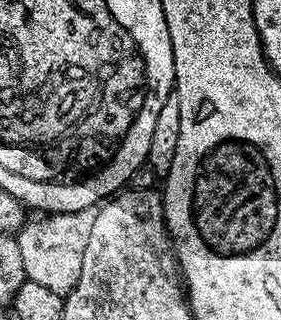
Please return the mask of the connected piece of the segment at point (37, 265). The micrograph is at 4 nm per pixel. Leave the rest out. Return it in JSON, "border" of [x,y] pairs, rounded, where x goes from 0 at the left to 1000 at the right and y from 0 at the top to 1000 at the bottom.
{"border":[[[317,644],[281,663],[181,669],[139,678],[142,688],[96,691],[57,738],[96,878],[146,888],[224,925],[246,919],[285,869],[302,778],[345,672],[345,647]]]}

